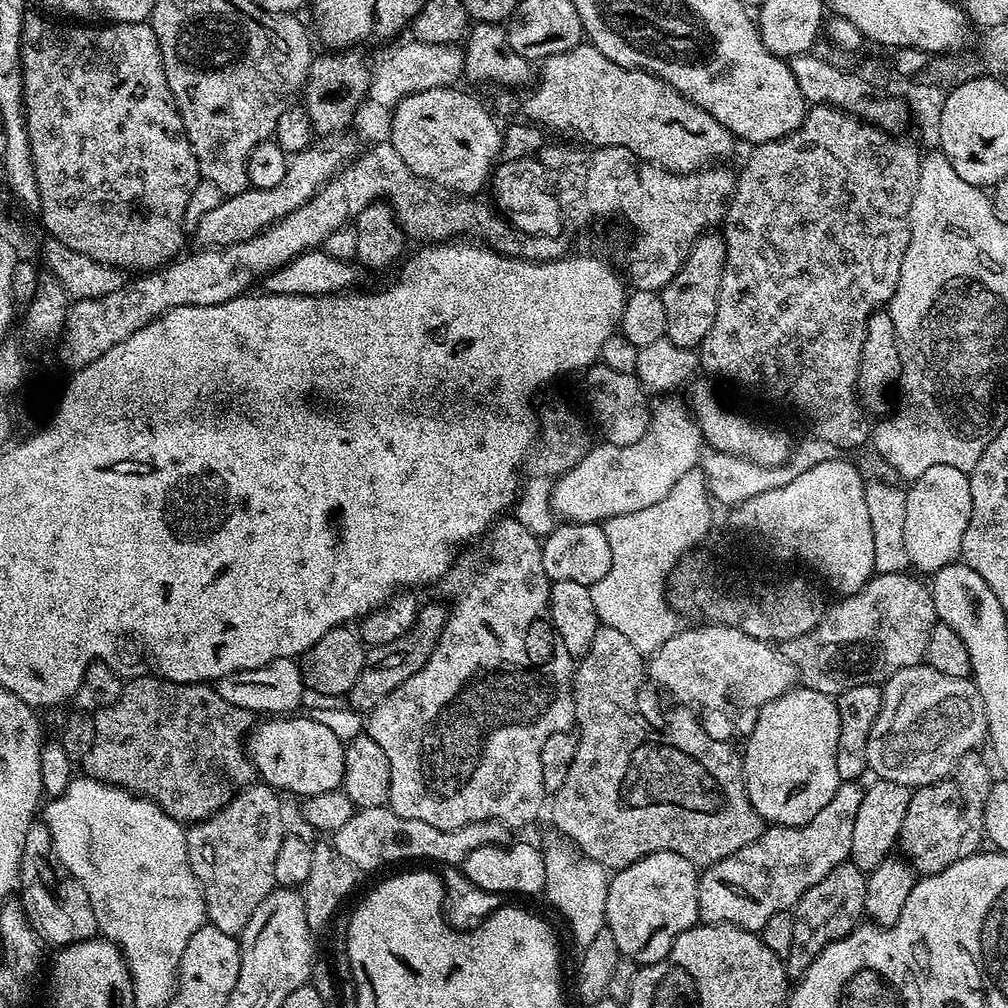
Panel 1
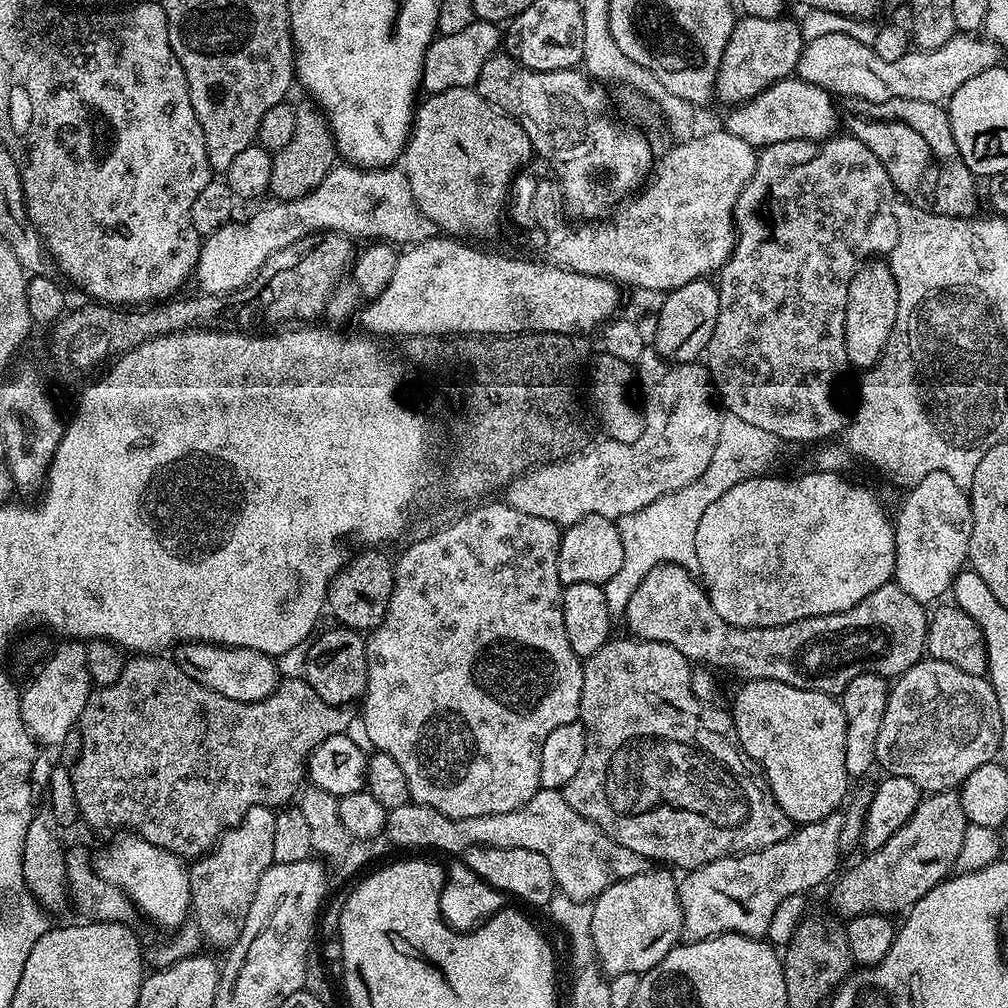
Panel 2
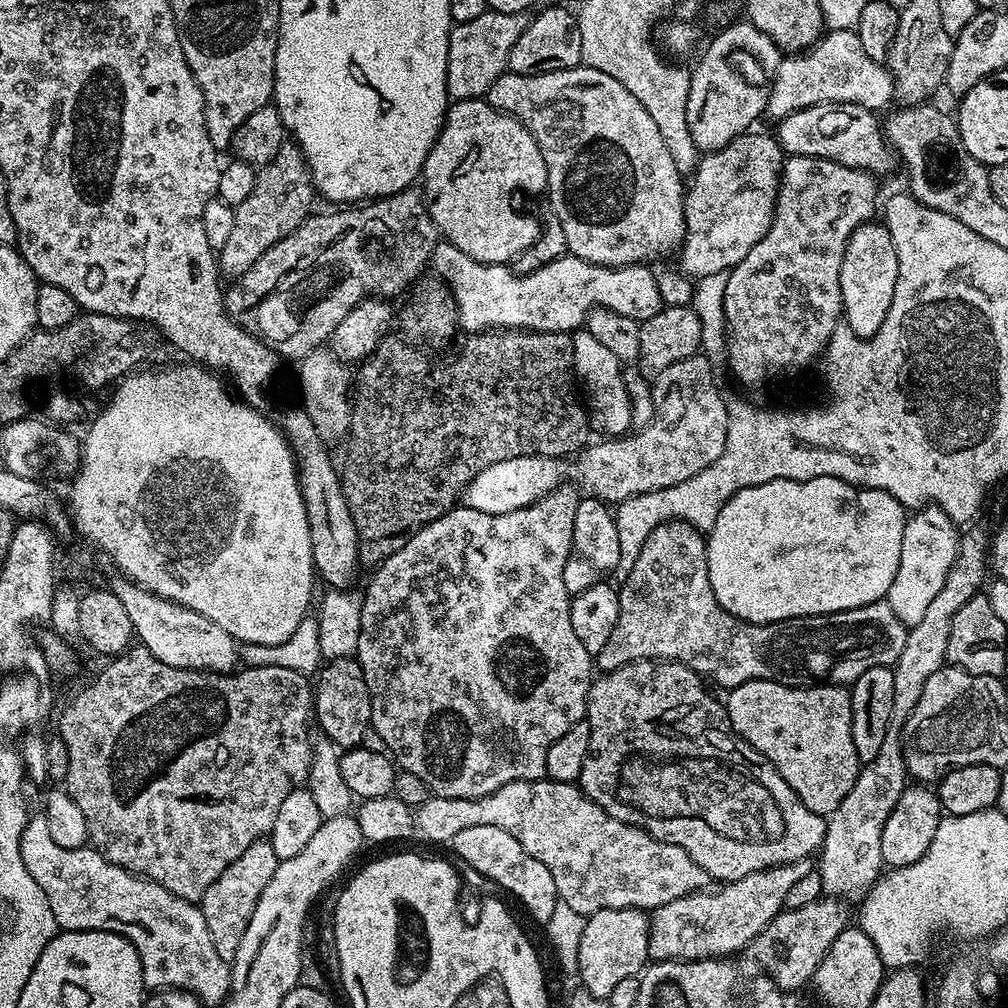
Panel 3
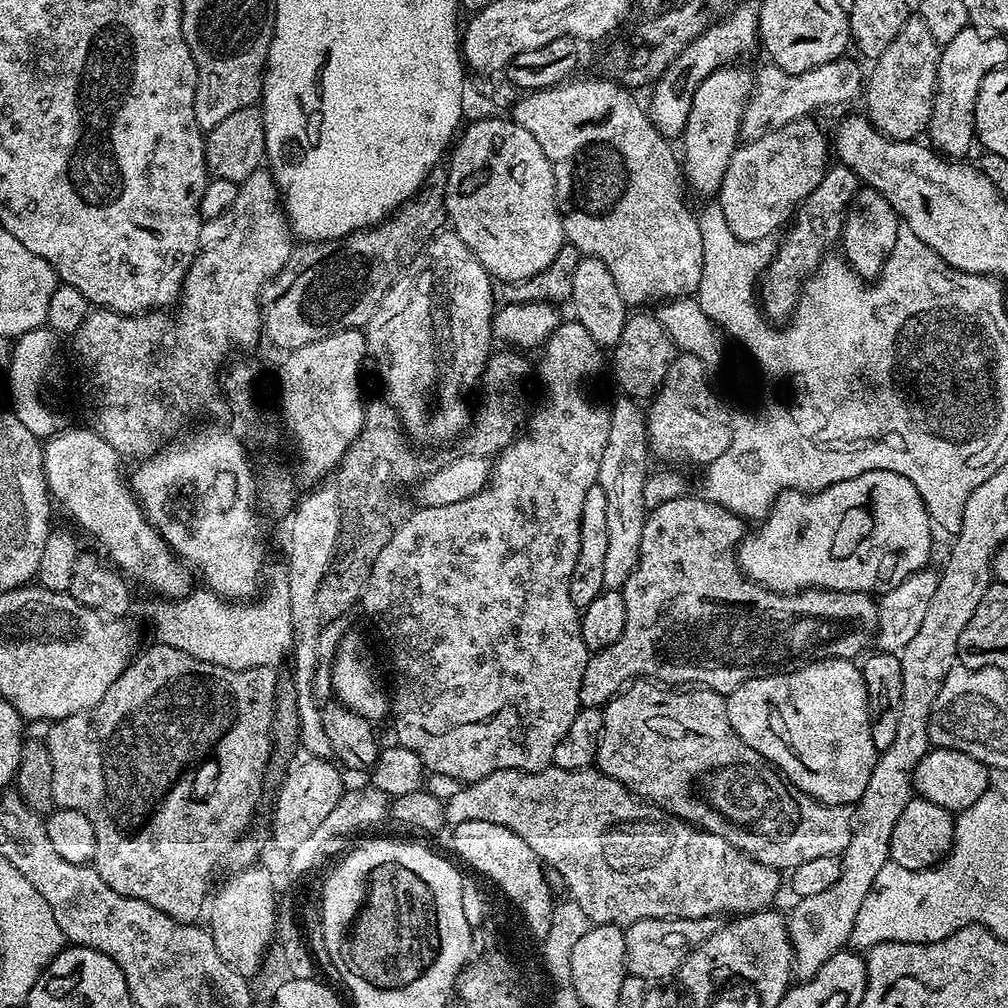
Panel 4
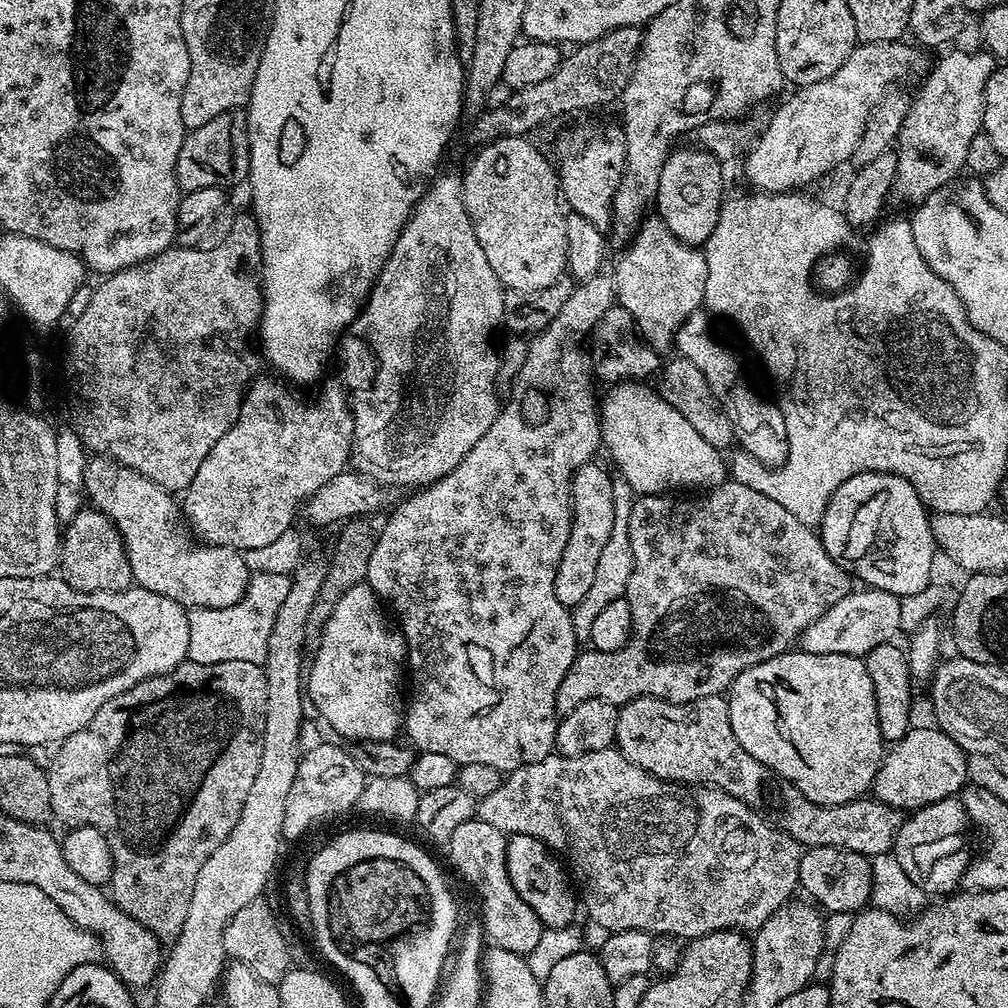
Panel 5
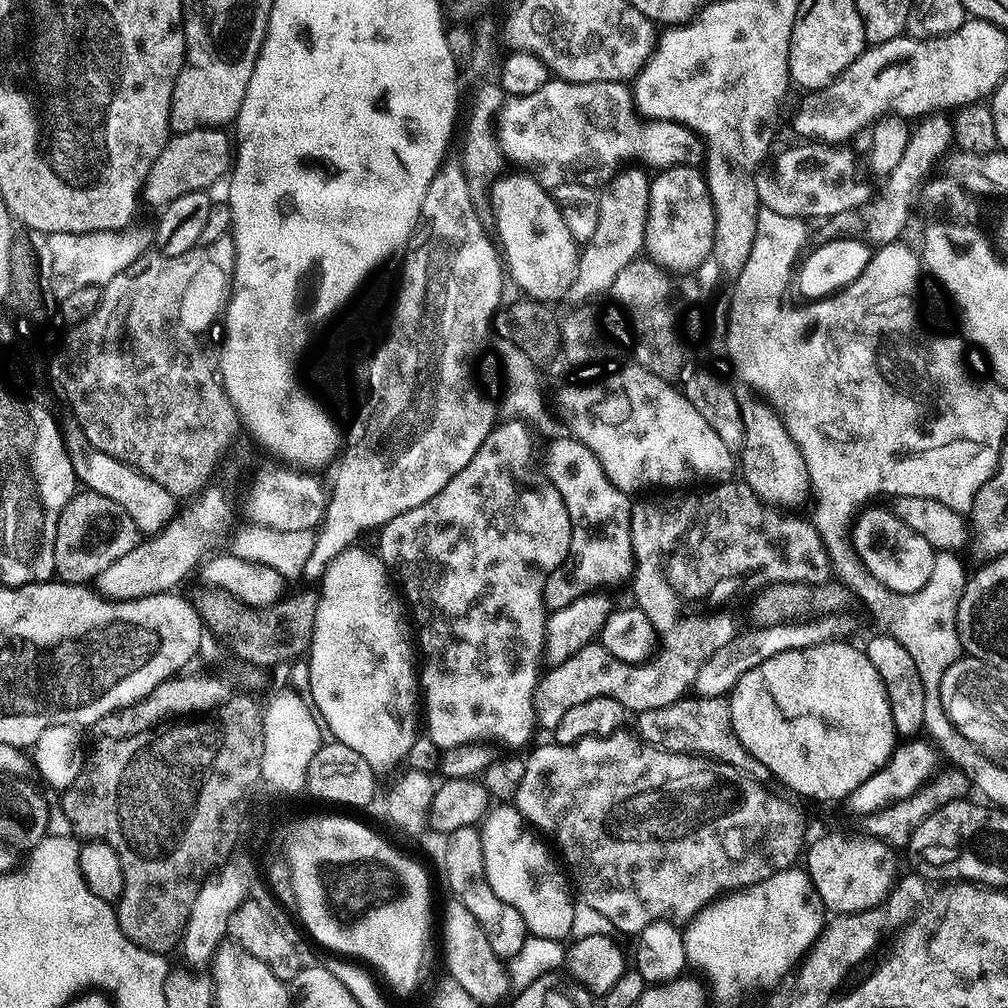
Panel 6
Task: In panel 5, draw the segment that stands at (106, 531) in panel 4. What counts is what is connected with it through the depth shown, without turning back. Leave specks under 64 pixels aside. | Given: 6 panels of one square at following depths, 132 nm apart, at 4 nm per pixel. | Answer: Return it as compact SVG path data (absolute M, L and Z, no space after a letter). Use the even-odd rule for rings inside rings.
M92 458L87 461L85 493L91 507L98 509L102 515L108 516L119 530L130 562L132 579L139 587L150 590L154 594L162 594L178 602L185 610L228 607L242 599L250 577L248 567L244 565L243 551L217 544L193 543L182 523L181 509L177 501L176 504L172 501L175 500L173 493L167 492L150 478L107 458Z

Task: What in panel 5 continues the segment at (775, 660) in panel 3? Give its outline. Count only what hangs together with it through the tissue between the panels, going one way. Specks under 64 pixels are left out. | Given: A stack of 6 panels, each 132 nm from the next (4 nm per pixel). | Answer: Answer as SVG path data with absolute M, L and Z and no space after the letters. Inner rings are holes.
M725 479L724 483L716 488L697 495L700 496L697 500L675 500L672 497L675 495L672 494L637 495L633 499L628 529L634 554L634 566L630 574L628 592L632 594L634 592L648 592L650 599L664 600L664 604L660 604L656 608L656 604L652 600L644 600L641 604L633 603L632 636L628 639L627 644L613 652L587 650L588 652L581 651L577 655L570 670L566 670L566 678L562 678L562 686L558 686L556 710L560 716L570 714L570 710L576 709L582 702L590 702L590 698L602 698L617 706L629 704L630 701L637 700L640 696L654 696L658 700L669 700L672 704L685 704L686 702L694 702L698 698L727 693L731 689L734 678L738 678L738 674L742 674L742 670L789 651L799 641L806 626L810 626L810 622L822 618L822 614L826 614L826 610L830 610L830 606L834 606L834 602L838 602L838 598L846 598L846 594L853 591L853 577L845 568L838 566L834 562L834 558L830 558L830 554L826 554L824 543L820 540L817 529L813 525L794 518L794 514L790 514L790 510L778 506L778 502L766 498L766 494L758 494L758 490L750 490L748 484L739 479L736 480ZM708 576L712 580L721 580L724 585L719 588L718 585L711 584L708 581ZM704 635L712 636L713 644L700 648L704 644Z

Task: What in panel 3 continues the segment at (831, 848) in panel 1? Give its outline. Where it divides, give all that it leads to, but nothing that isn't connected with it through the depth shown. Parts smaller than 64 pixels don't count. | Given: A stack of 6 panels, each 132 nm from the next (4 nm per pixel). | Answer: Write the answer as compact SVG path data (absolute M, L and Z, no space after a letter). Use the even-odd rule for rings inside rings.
M811 859L799 860L793 864L779 864L766 870L758 870L754 874L746 874L746 878L738 878L707 890L692 892L682 898L674 898L674 902L666 902L666 906L651 909L648 921L648 954L653 961L661 960L715 960L731 957L731 952L740 952L749 947L755 936L762 934L766 926L779 912L786 907L786 894L806 874L814 870Z

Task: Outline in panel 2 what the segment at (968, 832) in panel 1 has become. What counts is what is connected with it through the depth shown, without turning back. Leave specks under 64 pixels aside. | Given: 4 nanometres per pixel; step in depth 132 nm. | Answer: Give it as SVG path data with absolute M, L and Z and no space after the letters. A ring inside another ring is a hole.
M959 791L925 795L914 814L910 814L908 821L886 841L886 846L878 846L878 850L861 855L861 860L853 868L845 867L839 873L840 881L838 876L831 885L835 915L851 918L867 912L903 913L911 908L927 892L934 890L934 886L947 880L957 867L968 826Z

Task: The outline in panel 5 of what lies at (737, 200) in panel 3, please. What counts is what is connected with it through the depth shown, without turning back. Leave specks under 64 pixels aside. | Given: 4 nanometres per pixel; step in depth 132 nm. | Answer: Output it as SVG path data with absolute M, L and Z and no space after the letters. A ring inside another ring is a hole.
M903 39L857 43L846 62L842 62L830 78L797 87L789 100L782 101L769 118L764 133L757 138L756 145L754 140L743 157L744 176L753 184L752 188L757 192L800 190L803 184L812 183L831 168L847 165L880 99L893 86L899 85L896 84L899 80L925 71L925 53L915 43L904 43Z

